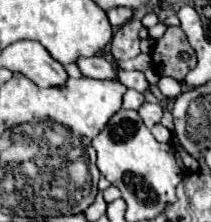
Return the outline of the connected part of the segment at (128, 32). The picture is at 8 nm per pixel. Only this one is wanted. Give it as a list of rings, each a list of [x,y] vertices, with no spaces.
[[[131,20],[125,26],[117,28],[113,34],[113,44],[111,44],[111,54],[117,60],[129,60],[135,58],[139,54],[139,30],[141,30],[141,22],[139,20]]]

